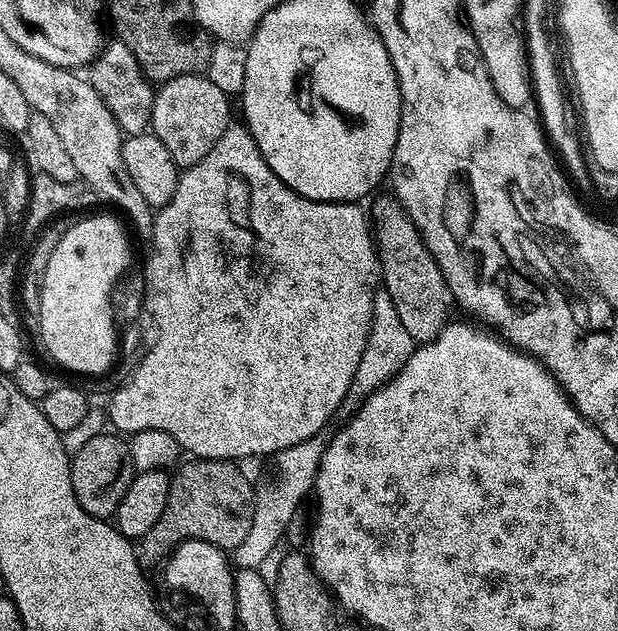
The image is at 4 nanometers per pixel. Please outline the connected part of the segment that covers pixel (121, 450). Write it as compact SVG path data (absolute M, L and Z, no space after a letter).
M110 432L98 433L96 437L89 439L89 443L85 443L85 447L81 447L81 451L71 457L73 495L77 495L77 503L81 503L81 507L89 515L104 519L114 518L133 476L128 442L122 436Z

